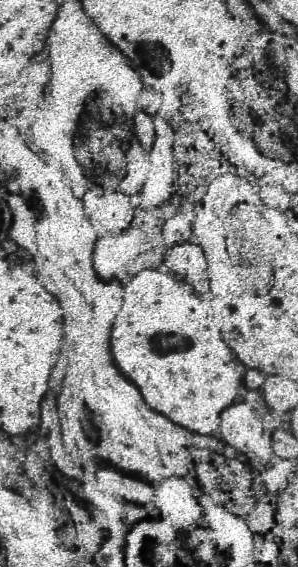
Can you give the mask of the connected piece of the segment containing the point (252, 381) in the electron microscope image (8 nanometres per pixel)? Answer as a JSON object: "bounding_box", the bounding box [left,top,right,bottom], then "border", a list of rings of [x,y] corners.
{"bounding_box":[246,370,266,392],"border":[[[248,370],[248,374],[246,374],[246,388],[254,390],[254,392],[260,392],[262,386],[264,386],[264,380],[266,380],[264,372],[260,372],[260,370]]]}

